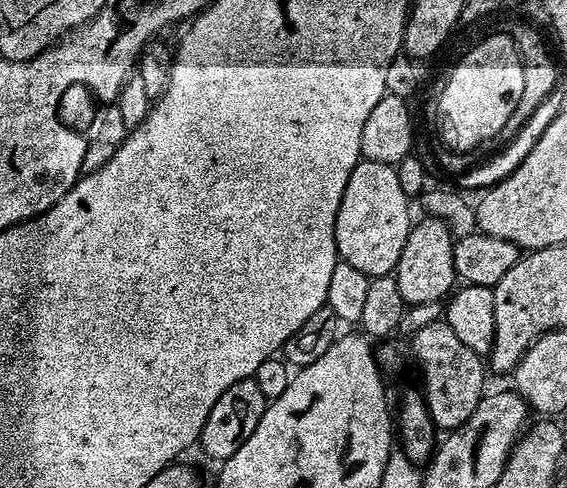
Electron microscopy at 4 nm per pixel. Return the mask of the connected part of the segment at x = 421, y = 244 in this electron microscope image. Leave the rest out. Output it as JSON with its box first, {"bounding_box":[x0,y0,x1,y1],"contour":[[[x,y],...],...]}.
{"bounding_box":[393,218,457,305],"contour":[[[423,218],[420,224],[418,221],[412,227],[393,273],[397,287],[401,289],[404,305],[440,302],[456,287],[457,277],[453,266],[454,249],[455,240],[444,220]]]}

